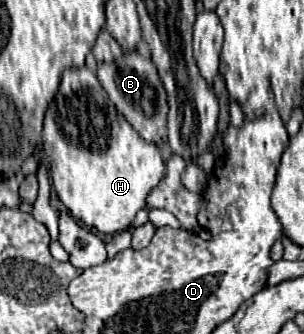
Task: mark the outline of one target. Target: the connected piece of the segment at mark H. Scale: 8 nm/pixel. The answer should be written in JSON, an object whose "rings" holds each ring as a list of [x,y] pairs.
{"rings":[[[88,67],[62,73],[60,89],[44,117],[42,149],[58,199],[74,219],[106,235],[132,227],[150,191],[166,175],[160,149],[138,137]]]}

